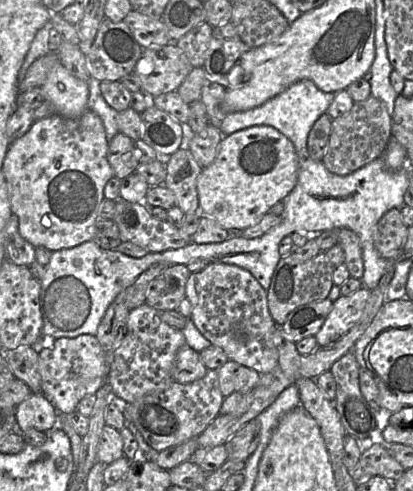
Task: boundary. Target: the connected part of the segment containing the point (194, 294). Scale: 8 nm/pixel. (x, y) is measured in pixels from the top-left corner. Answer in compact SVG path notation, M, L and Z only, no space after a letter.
M209 263L203 270L190 274L185 295L192 306L191 321L211 345L222 348L231 361L260 375L279 367L278 350L274 343L274 332L278 326L268 308L267 291L248 270L233 264Z

